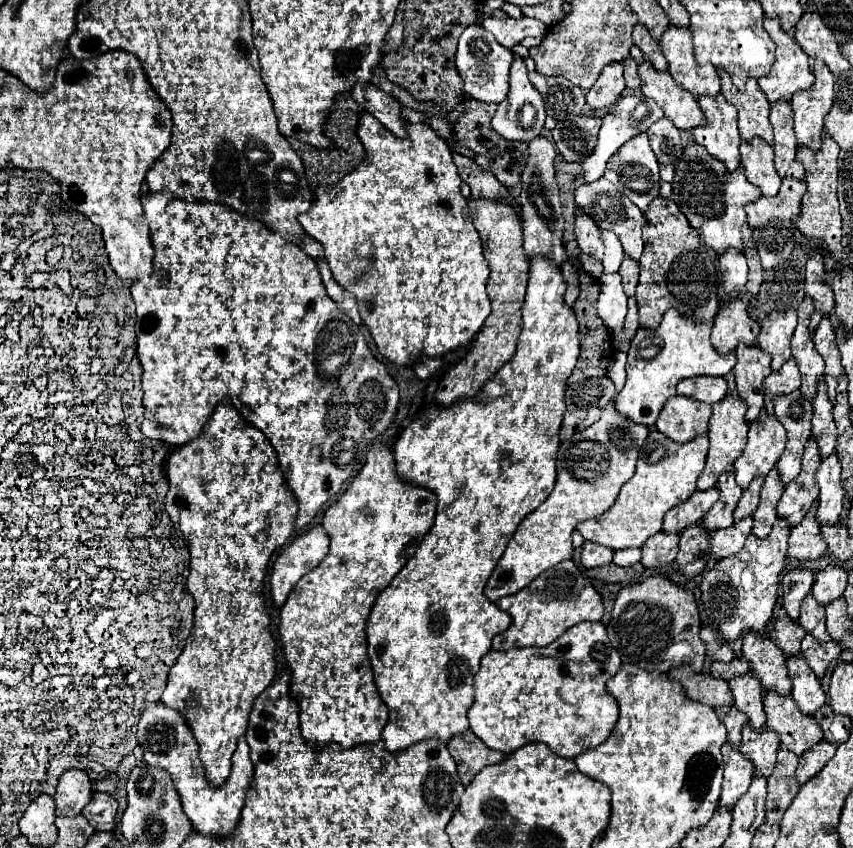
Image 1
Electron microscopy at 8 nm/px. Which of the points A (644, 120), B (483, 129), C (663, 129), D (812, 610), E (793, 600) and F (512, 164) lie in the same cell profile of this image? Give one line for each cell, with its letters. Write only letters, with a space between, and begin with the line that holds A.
A
B F
C
D
E

